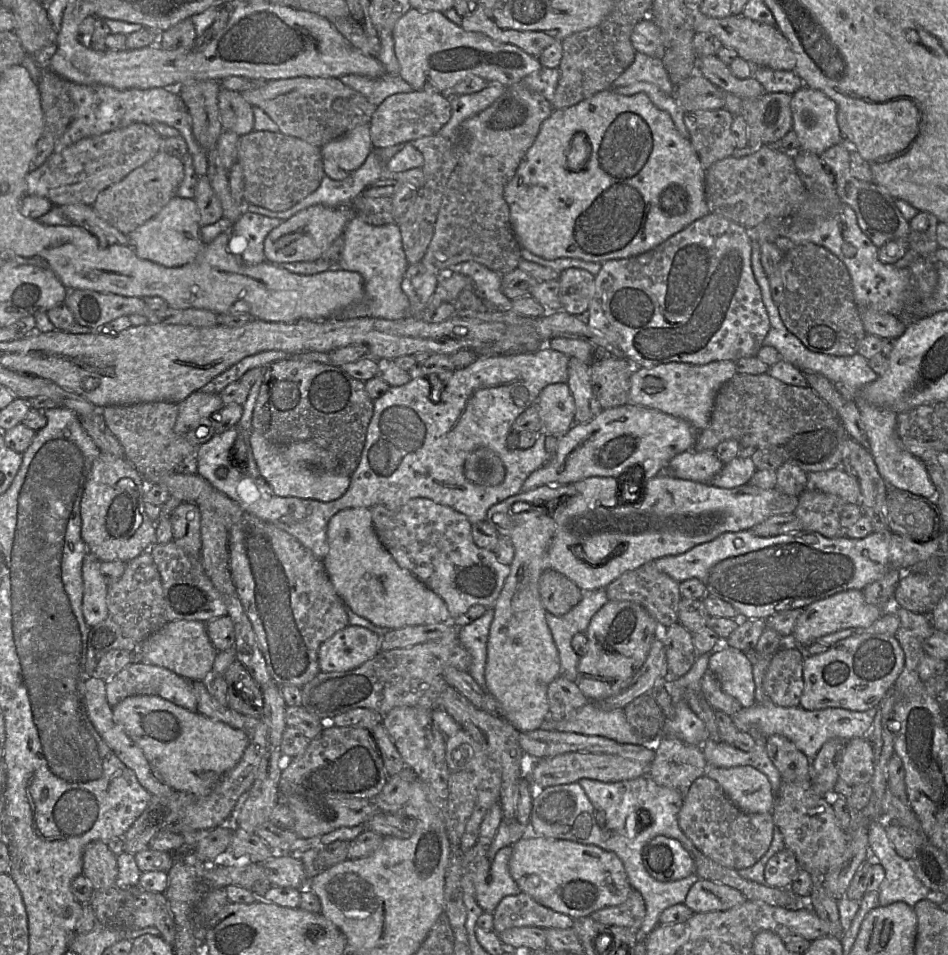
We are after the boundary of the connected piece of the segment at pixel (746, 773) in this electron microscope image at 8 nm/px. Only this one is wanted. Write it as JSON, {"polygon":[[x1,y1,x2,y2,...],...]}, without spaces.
{"polygon":[[709,767,705,776,716,781,741,811,751,814,771,813,775,794,763,773,753,767]]}

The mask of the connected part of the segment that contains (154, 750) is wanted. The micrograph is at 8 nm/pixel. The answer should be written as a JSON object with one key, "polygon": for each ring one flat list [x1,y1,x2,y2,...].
{"polygon":[[131,696,112,707,116,723,143,751,156,777,175,791,208,795,222,776,236,767,249,744,248,734,158,696]]}

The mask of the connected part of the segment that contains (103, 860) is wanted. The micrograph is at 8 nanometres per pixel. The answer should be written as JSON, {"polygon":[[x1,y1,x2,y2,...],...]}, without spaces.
{"polygon":[[94,840,85,846,83,851,83,875,92,882,95,890,116,885,118,872,117,856,108,848,105,841]]}

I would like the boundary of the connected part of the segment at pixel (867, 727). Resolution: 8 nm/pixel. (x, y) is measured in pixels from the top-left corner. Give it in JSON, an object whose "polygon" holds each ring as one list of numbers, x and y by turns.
{"polygon":[[770,699,755,702,750,708,743,708,732,716,734,726,741,732,759,729,767,738,780,735,791,741,810,761,813,761,821,747,830,739,849,741,853,738,869,738,877,708,864,712,851,711,841,708,827,708,822,710,805,710,802,707,781,707]]}

